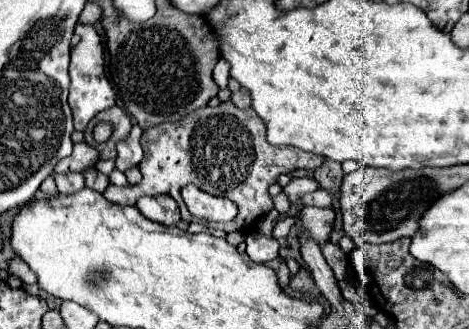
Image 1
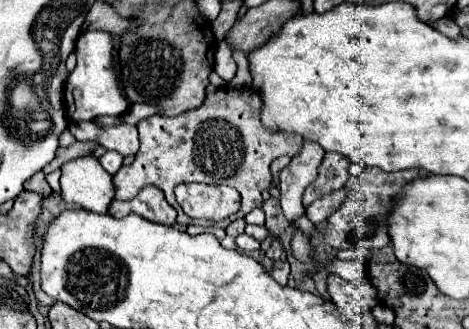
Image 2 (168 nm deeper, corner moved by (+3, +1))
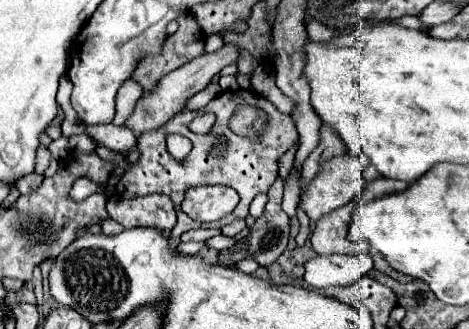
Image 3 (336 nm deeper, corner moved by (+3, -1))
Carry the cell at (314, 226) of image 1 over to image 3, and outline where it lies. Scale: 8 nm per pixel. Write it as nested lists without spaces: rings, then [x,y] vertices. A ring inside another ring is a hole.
[[[344,154],[344,156],[338,156],[334,160],[328,160],[324,164],[324,170],[310,182],[308,190],[306,190],[306,196],[304,196],[304,204],[302,208],[306,210],[306,214],[310,216],[312,222],[316,222],[320,216],[348,204],[350,200],[356,198],[356,194],[364,188],[364,168],[368,166],[368,158],[366,156],[352,156],[352,154]]]

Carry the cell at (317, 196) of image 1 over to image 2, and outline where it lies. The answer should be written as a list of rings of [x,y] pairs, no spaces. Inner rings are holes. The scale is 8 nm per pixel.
[[[326,152],[320,168],[318,168],[318,176],[312,182],[312,186],[308,186],[304,190],[304,206],[312,204],[316,198],[320,198],[326,192],[332,190],[340,190],[346,186],[350,174],[348,174],[348,164],[350,160],[342,154],[334,154],[334,152]]]

